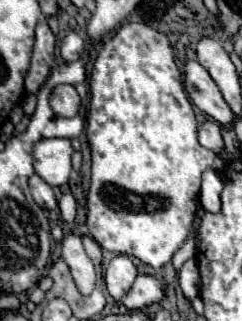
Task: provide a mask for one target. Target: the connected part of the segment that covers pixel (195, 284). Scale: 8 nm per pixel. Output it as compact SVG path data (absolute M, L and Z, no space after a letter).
M195 258L187 260L183 268L179 270L179 284L181 284L185 298L193 300L199 294L199 266Z

